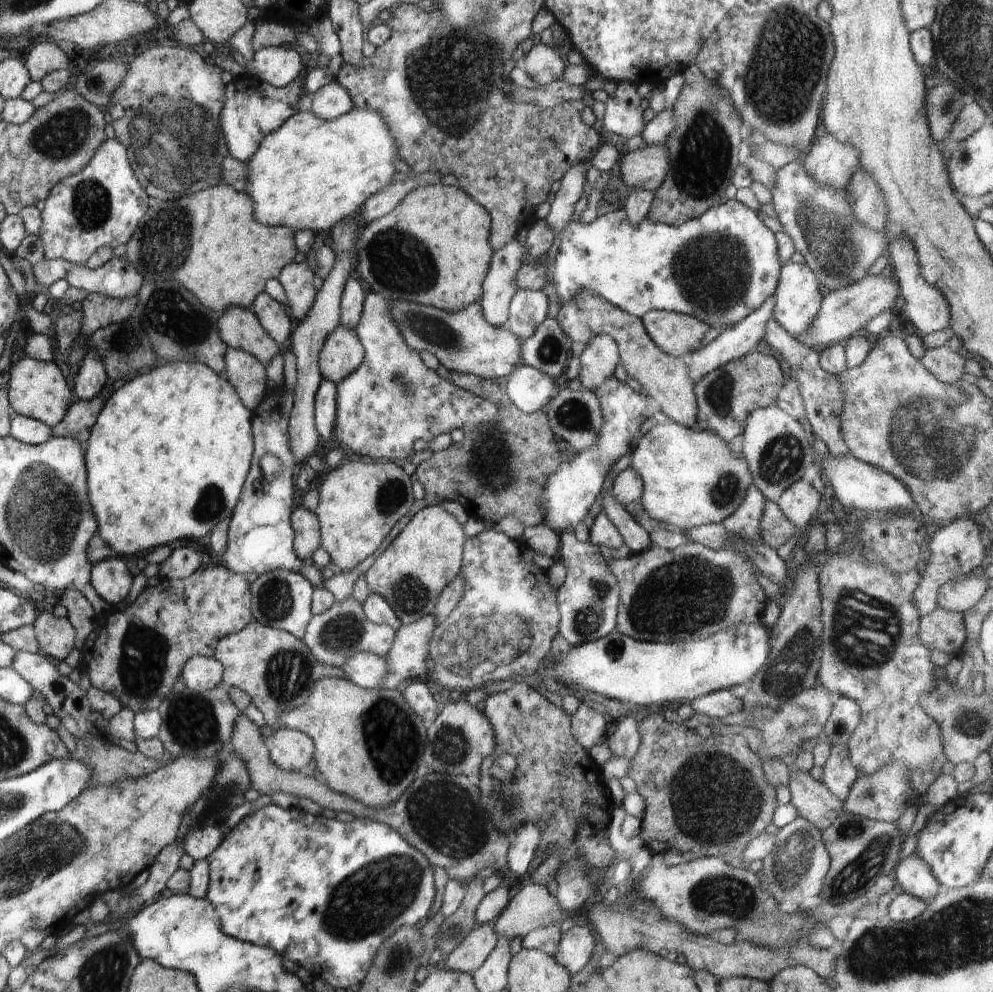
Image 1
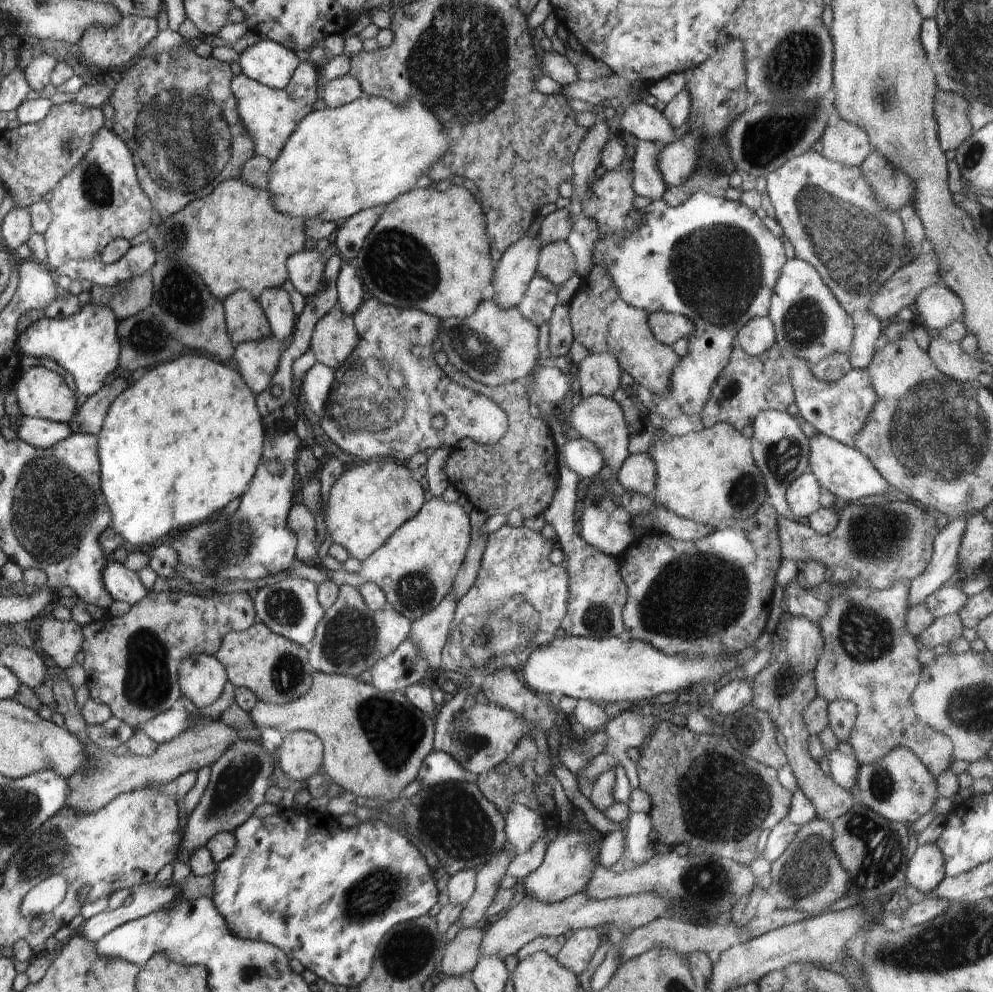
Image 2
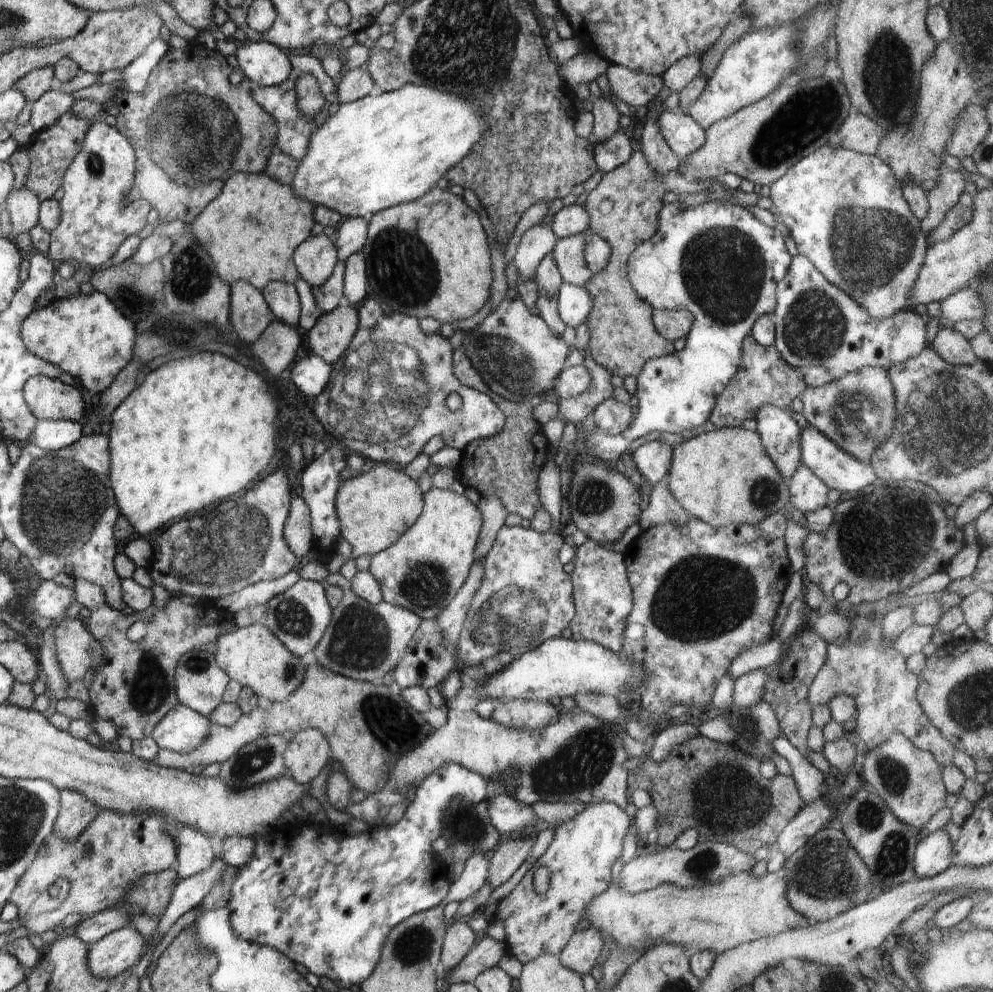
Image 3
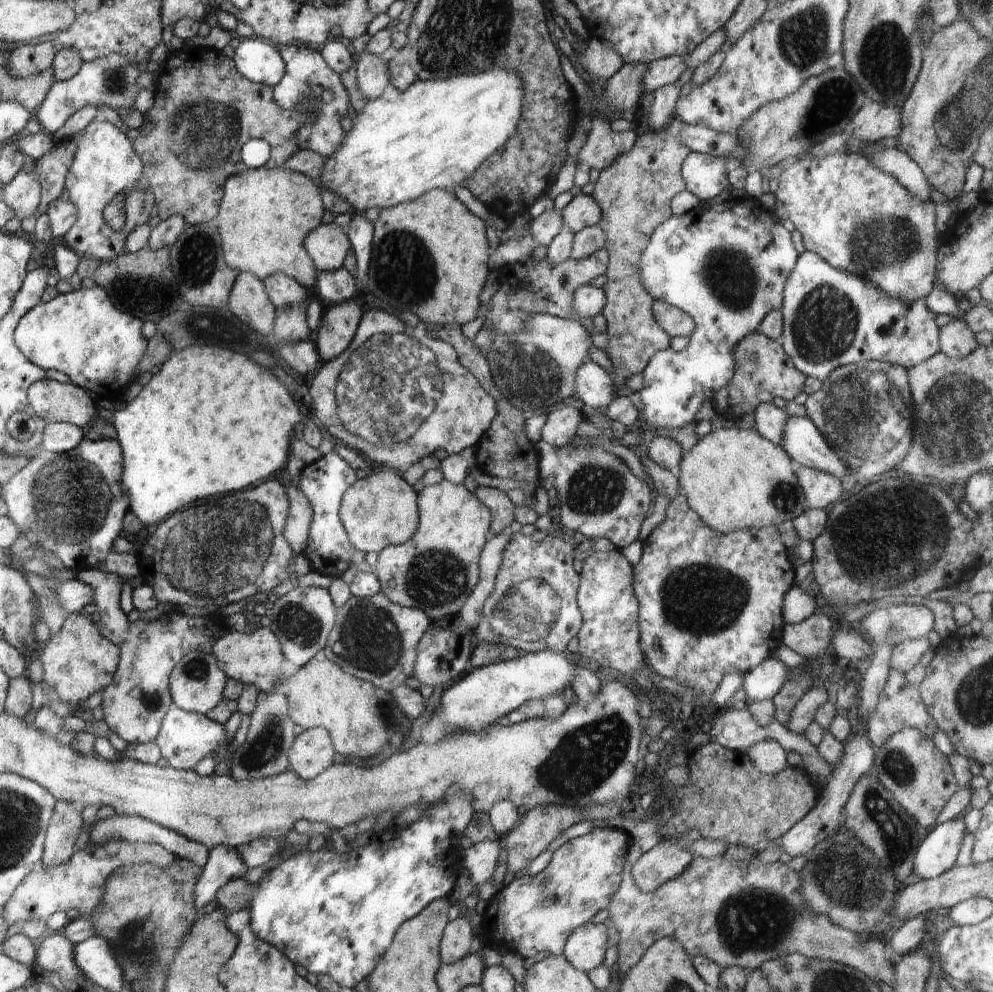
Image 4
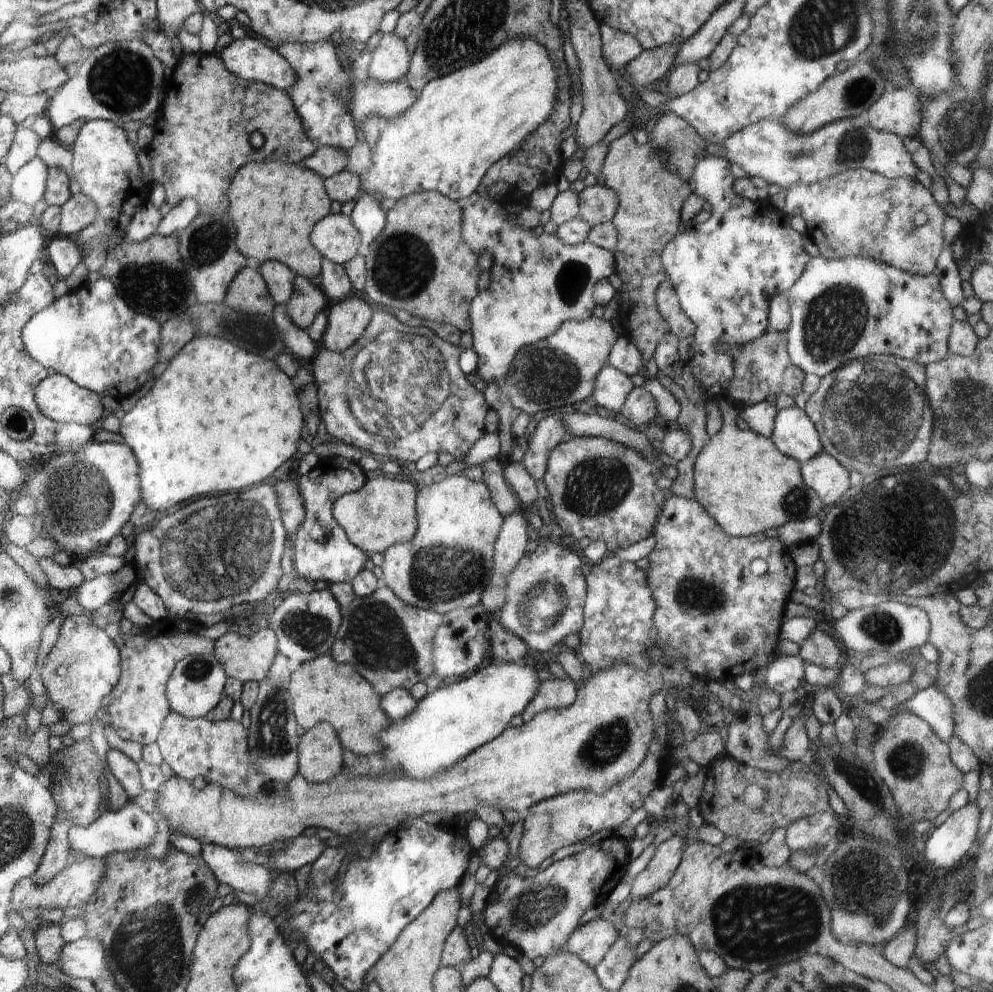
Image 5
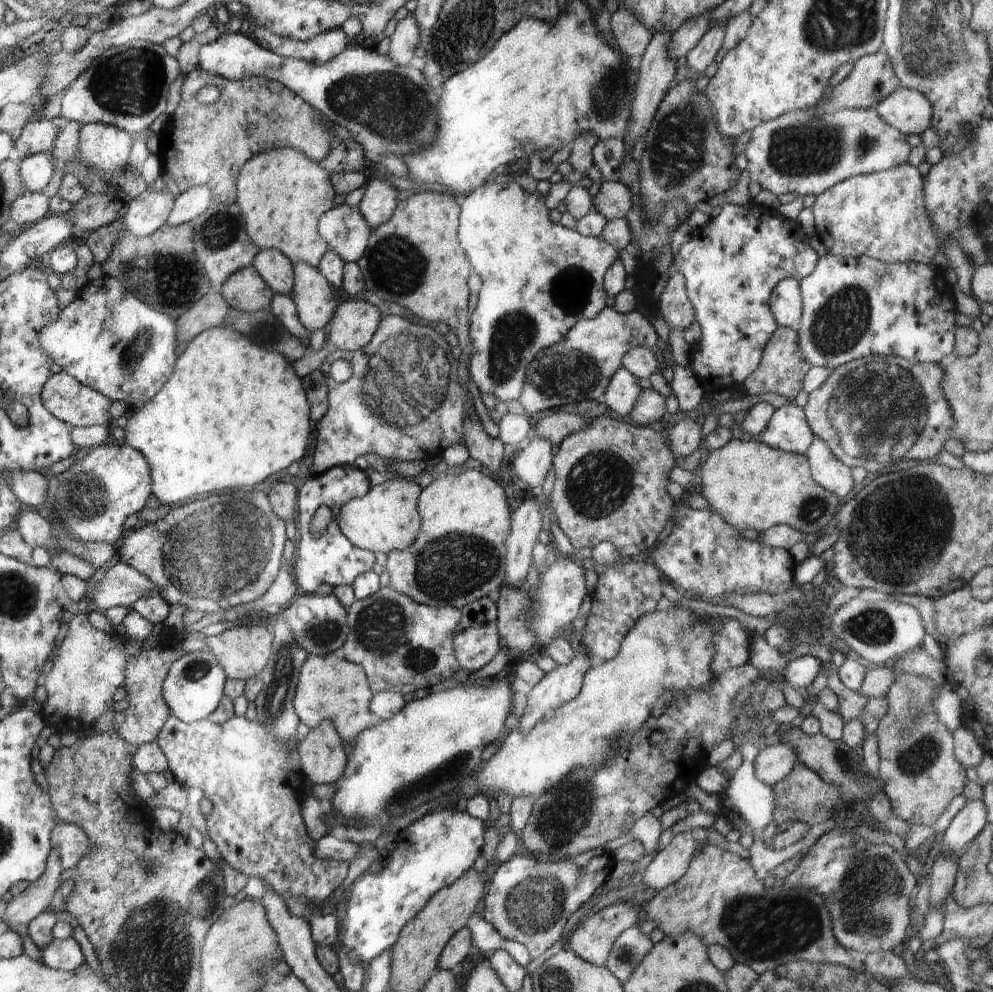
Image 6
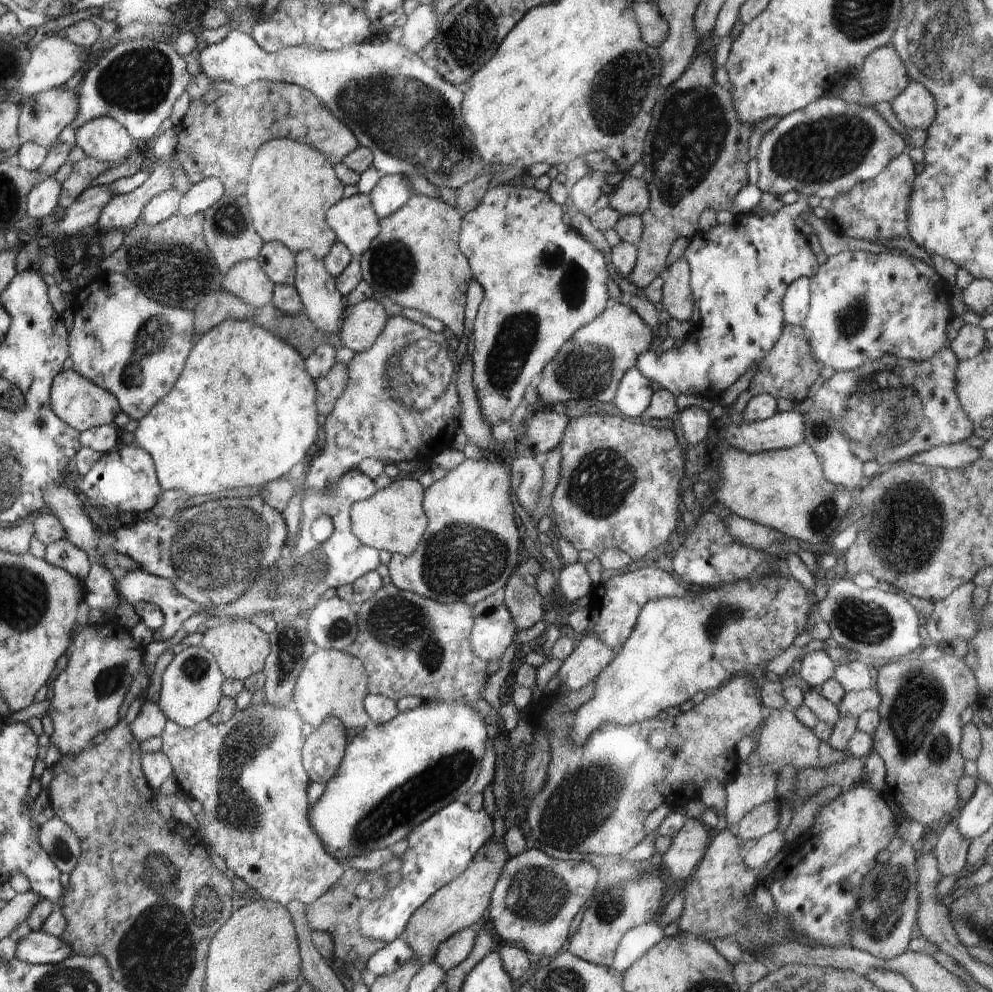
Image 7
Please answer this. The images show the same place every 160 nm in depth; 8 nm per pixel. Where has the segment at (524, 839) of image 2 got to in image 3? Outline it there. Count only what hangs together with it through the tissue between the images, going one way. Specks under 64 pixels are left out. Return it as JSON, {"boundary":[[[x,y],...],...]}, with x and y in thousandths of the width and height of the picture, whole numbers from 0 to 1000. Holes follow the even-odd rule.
{"boundary":[[[512,799],[491,805],[494,830],[507,844],[525,842],[538,829],[539,820],[534,811],[521,807]]]}

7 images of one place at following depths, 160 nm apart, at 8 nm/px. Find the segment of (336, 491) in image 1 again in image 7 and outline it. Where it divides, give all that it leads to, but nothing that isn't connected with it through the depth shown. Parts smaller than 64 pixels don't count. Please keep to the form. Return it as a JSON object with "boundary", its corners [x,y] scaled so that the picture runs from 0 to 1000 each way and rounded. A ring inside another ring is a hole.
{"boundary":[[[405,478],[397,482],[391,490],[381,493],[373,502],[355,508],[355,537],[369,550],[377,551],[379,554],[391,554],[408,561],[417,558],[432,525],[426,513],[427,499],[428,493],[420,481],[415,482]]]}

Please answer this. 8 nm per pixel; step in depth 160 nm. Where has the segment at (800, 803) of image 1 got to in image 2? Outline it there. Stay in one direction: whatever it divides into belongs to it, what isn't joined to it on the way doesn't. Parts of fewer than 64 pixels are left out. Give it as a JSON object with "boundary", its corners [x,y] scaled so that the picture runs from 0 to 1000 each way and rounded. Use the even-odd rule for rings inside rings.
{"boundary":[[[812,622],[785,625],[776,638],[776,663],[770,673],[759,682],[758,706],[761,714],[775,721],[785,740],[790,742],[790,758],[793,768],[802,783],[804,795],[820,809],[822,825],[838,830],[841,825],[852,821],[861,806],[856,797],[842,790],[838,783],[830,781],[823,767],[815,759],[815,738],[809,726],[811,714],[823,703],[820,674],[828,661],[830,646],[824,628]]]}

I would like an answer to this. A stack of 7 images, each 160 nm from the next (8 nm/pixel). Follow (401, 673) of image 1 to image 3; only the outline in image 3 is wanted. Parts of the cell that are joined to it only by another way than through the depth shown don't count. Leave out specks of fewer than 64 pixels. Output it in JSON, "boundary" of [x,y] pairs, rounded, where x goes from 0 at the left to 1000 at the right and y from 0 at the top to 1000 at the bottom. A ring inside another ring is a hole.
{"boundary":[[[488,563],[479,564],[472,575],[471,583],[467,586],[455,607],[439,623],[446,639],[446,648],[460,652],[462,641],[466,634],[471,614],[476,601],[486,586],[488,578]]]}

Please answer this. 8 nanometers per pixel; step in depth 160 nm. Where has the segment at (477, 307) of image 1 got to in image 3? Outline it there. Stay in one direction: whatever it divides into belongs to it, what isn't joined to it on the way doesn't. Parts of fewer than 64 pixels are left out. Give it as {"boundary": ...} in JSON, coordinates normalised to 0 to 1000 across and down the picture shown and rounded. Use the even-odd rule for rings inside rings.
{"boundary":[[[512,290],[508,303],[498,315],[481,327],[478,333],[471,335],[472,340],[465,349],[472,364],[481,374],[485,383],[506,401],[517,406],[532,406],[536,401],[549,401],[549,395],[558,391],[559,385],[571,369],[571,359],[577,349],[573,349],[564,338],[560,338],[544,318],[536,317],[528,307],[524,295],[519,290]]]}

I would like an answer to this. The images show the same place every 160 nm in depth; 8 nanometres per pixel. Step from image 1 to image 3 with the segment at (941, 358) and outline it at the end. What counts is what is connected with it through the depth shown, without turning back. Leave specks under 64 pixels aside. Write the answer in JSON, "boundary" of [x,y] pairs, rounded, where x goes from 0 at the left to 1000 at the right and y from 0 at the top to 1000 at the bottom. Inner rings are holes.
{"boundary":[[[955,327],[949,328],[937,349],[958,368],[973,369],[984,362],[977,343]]]}

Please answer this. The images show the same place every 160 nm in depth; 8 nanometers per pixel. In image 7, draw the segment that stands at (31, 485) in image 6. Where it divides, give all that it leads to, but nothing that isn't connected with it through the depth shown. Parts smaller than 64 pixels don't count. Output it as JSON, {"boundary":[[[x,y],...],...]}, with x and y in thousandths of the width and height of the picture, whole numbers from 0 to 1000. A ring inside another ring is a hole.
{"boundary":[[[51,490],[45,495],[43,501],[48,516],[54,517],[54,520],[61,524],[65,534],[64,544],[76,548],[89,559],[92,572],[84,585],[87,609],[92,614],[106,615],[105,621],[108,626],[113,626],[116,621],[115,613],[121,609],[123,604],[118,597],[118,587],[106,570],[106,560],[111,555],[133,561],[143,576],[172,585],[183,601],[198,607],[207,614],[230,610],[238,606],[240,602],[246,601],[250,597],[250,589],[260,581],[260,573],[276,569],[282,563],[282,558],[287,558],[284,552],[288,546],[288,528],[286,528],[283,515],[274,514],[275,511],[264,501],[255,498],[246,497],[242,502],[226,502],[226,504],[213,504],[213,506],[207,506],[201,510],[193,510],[187,514],[187,522],[183,522],[183,526],[173,526],[169,522],[153,520],[153,522],[133,526],[108,536],[93,527],[91,521],[85,517],[85,512],[81,510],[79,500],[75,496],[70,496],[66,490]]]}

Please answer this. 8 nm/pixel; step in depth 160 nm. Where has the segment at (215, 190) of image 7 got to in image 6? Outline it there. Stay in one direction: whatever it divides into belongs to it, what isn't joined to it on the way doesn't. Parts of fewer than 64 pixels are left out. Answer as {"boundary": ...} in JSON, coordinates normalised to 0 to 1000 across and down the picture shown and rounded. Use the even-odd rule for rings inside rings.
{"boundary":[[[195,188],[182,194],[175,202],[173,213],[167,222],[171,230],[191,228],[215,204],[209,188]]]}

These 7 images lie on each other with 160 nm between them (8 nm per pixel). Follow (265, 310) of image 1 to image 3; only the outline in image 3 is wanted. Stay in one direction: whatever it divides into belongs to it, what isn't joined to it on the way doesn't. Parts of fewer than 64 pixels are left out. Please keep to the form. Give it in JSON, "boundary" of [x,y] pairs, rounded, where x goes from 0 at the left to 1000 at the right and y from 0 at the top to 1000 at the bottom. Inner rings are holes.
{"boundary":[[[274,283],[262,292],[281,324],[299,330],[303,321],[303,301],[296,287]]]}

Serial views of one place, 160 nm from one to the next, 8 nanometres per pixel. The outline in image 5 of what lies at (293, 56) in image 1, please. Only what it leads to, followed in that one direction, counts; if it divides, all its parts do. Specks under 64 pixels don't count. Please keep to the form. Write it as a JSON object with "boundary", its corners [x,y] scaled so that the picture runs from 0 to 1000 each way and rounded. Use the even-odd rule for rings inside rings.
{"boundary":[[[253,33],[236,39],[218,55],[232,73],[249,82],[266,84],[289,93],[299,82],[298,72],[278,48],[270,50],[270,46]]]}

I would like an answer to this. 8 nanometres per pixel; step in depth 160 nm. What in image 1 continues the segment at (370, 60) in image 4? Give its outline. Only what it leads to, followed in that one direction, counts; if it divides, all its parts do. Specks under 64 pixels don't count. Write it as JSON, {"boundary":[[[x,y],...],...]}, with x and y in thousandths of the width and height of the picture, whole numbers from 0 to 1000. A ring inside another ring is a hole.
{"boundary":[[[338,81],[324,87],[314,96],[313,112],[324,121],[340,119],[358,107],[352,94]]]}

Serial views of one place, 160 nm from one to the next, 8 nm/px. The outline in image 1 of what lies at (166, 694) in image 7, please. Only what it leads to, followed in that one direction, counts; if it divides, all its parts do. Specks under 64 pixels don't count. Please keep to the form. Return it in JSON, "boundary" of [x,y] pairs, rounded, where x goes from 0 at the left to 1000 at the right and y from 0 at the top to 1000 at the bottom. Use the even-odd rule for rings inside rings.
{"boundary":[[[197,659],[185,671],[183,683],[187,694],[192,697],[211,696],[226,685],[226,672],[216,662]]]}

